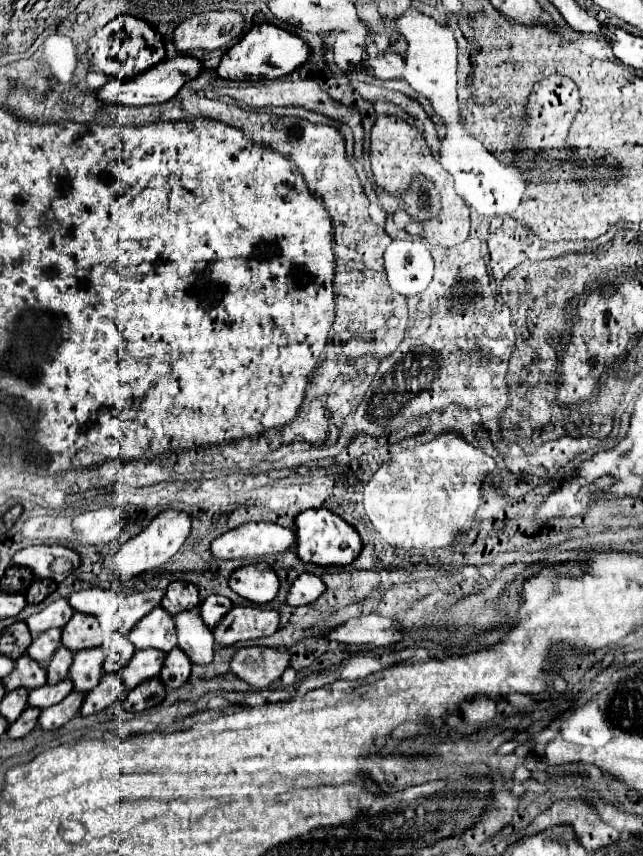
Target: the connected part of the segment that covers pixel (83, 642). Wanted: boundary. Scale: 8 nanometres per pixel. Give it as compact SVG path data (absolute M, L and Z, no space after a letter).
M74 613L62 631L62 643L74 653L102 645L102 629L98 625L98 619L94 615Z

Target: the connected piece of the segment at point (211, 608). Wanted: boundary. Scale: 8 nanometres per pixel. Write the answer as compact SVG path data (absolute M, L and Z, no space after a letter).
M210 595L200 603L200 615L204 623L212 629L228 611L232 609L232 601L222 595Z

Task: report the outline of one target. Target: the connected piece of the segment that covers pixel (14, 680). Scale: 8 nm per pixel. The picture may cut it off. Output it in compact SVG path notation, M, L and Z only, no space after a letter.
M22 655L20 659L16 659L16 667L10 675L6 675L2 679L2 683L6 685L6 691L18 689L18 687L26 687L26 689L36 689L46 685L46 669L40 667L34 659L30 659L28 655Z

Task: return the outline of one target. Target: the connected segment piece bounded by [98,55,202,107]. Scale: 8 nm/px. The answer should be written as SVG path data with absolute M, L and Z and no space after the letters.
M178 55L174 59L166 59L162 63L158 63L156 67L140 73L134 79L128 81L118 81L118 79L110 79L102 89L98 89L98 99L104 103L122 103L122 105L152 105L152 103L166 103L170 101L184 83L188 83L190 79L196 79L202 71L202 61L196 57L188 57L188 55Z

